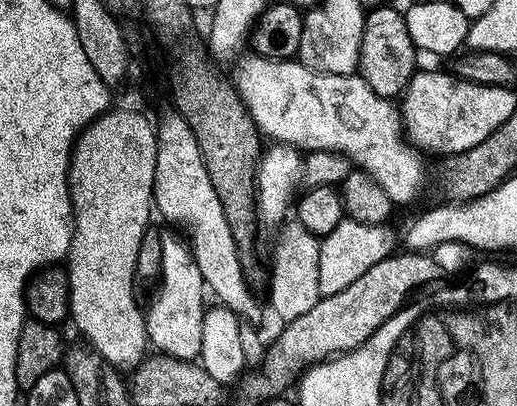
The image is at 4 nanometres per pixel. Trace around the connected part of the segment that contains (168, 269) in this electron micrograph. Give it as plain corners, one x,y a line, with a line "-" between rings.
163,236
163,263
158,294
150,309
145,310
146,335
149,344
157,352
167,353
169,357
194,361
200,351
200,331
204,323
207,306
202,305
204,284
191,246
178,237

